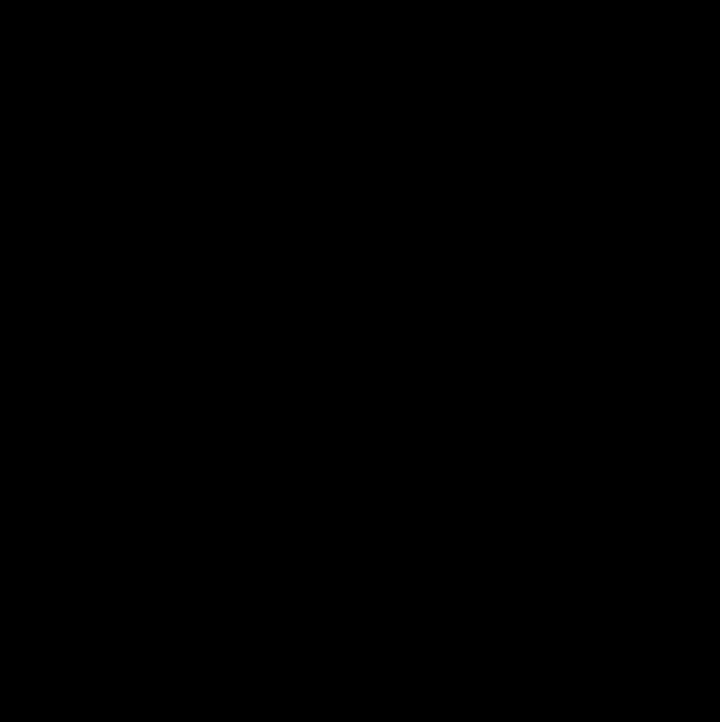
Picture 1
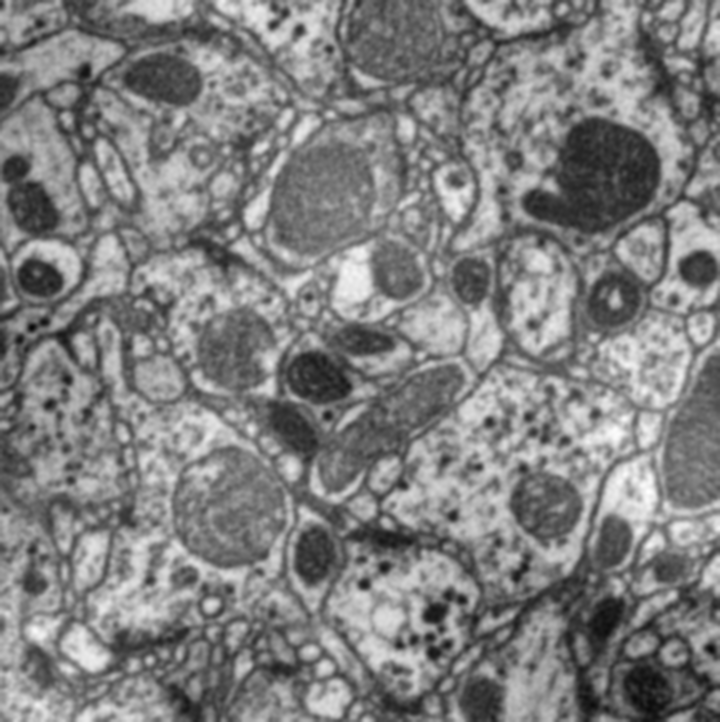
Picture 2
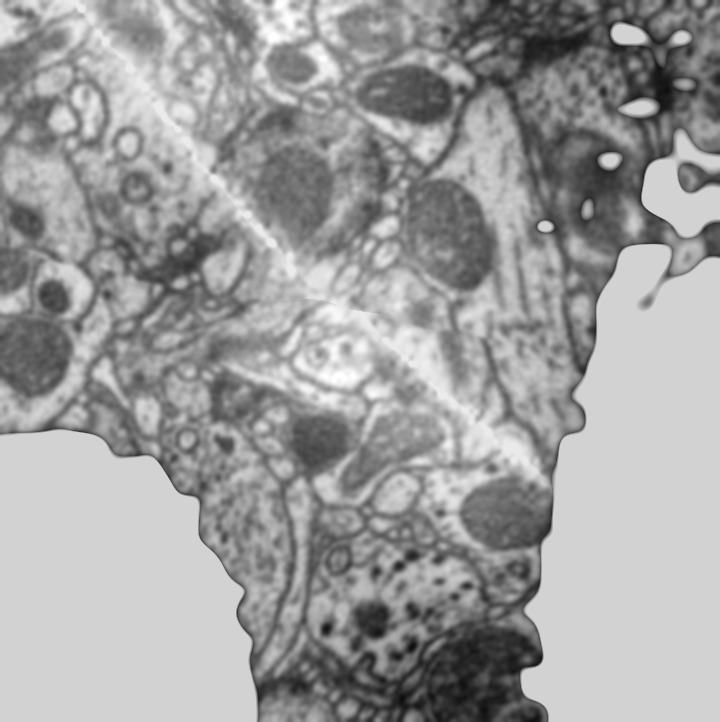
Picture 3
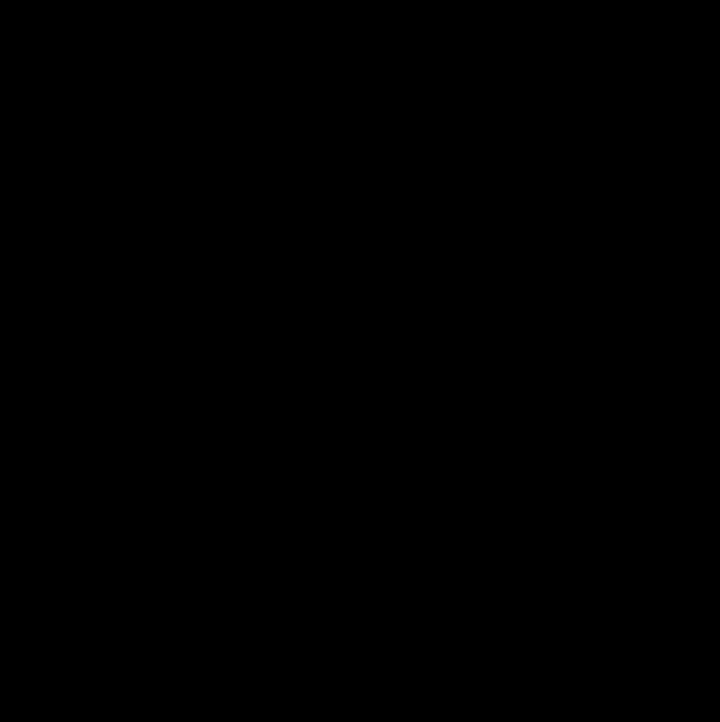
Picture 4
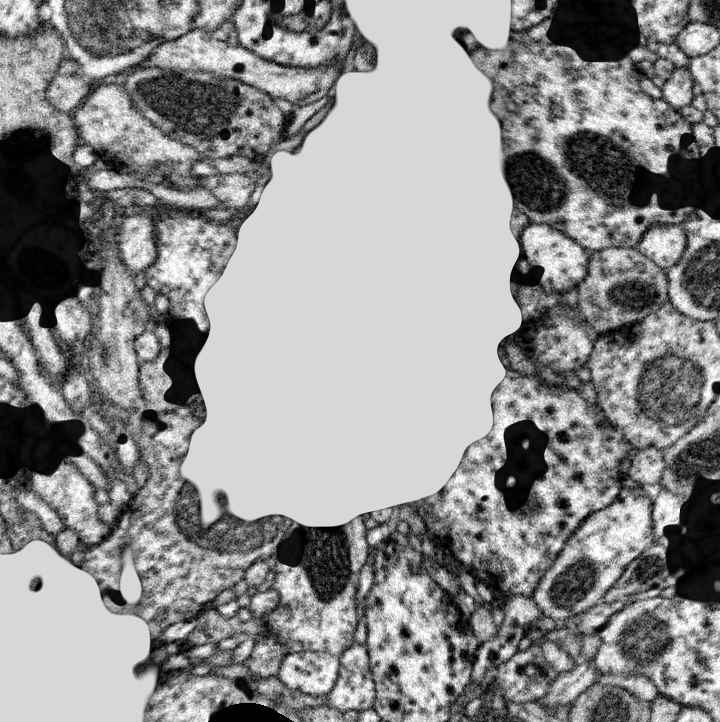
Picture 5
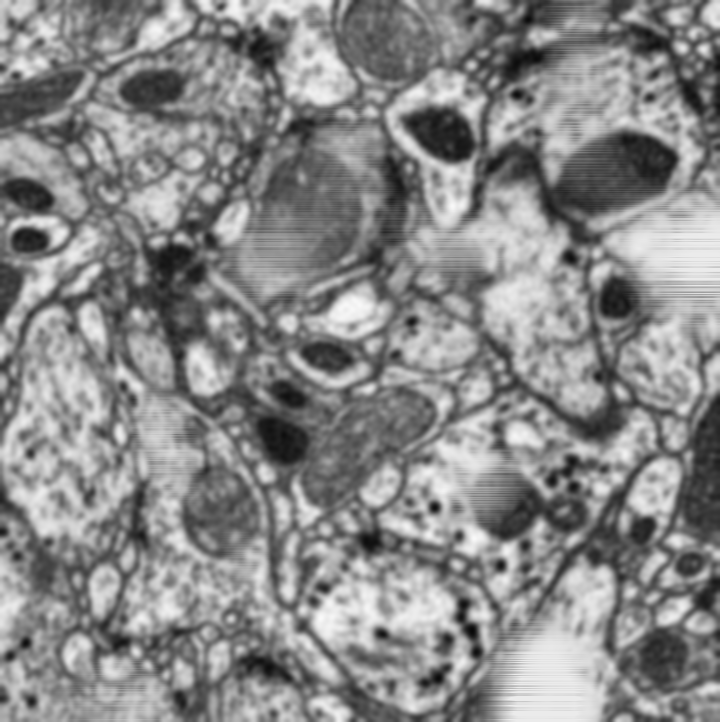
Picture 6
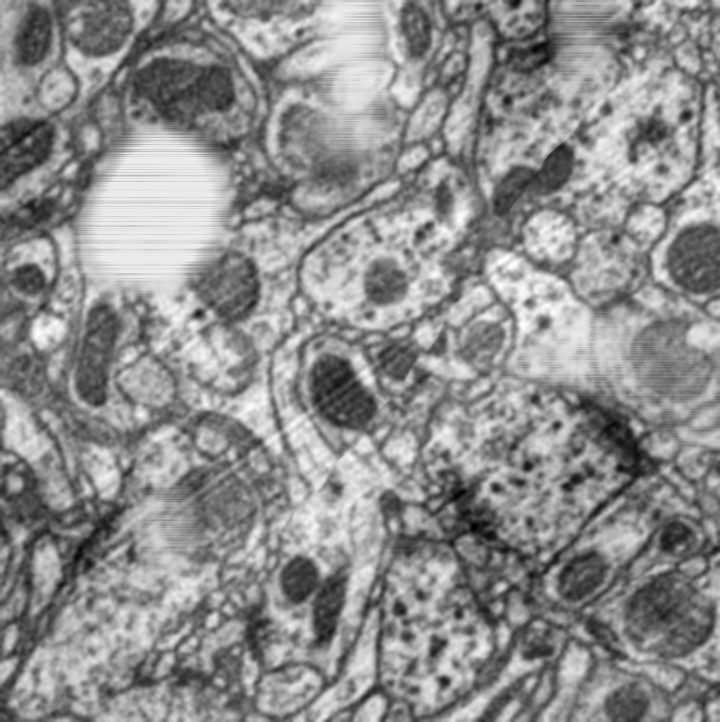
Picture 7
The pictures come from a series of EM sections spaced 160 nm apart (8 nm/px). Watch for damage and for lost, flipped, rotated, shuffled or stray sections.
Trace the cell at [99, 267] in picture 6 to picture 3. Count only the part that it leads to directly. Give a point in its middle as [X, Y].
[105, 373]

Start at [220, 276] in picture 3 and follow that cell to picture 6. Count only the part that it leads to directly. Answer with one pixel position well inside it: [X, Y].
[231, 227]

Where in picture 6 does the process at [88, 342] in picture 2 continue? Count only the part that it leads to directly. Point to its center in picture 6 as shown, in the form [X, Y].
[92, 321]

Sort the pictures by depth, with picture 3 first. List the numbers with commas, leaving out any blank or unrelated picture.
3, 6, 2, 5, 7

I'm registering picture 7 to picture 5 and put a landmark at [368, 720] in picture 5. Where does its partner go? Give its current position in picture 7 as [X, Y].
[372, 714]

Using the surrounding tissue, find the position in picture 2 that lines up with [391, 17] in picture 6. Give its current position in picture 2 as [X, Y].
[395, 14]

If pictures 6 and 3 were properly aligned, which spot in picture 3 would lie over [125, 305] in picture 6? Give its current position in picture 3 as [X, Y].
[162, 358]

